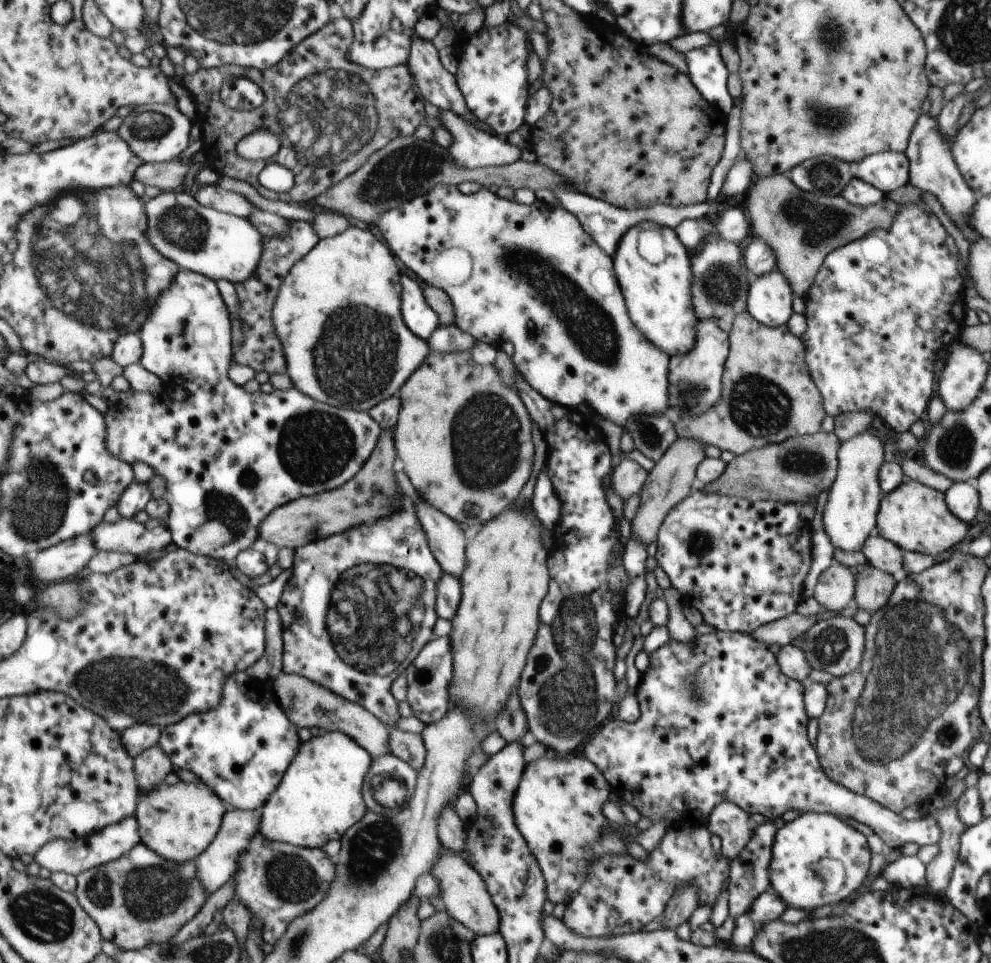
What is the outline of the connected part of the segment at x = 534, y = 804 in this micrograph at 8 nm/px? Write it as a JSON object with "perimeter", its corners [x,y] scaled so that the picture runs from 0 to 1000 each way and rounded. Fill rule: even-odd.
{"perimeter":[[[573,783],[571,787],[559,787],[551,785],[531,794],[528,808],[525,809],[523,820],[521,820],[520,835],[517,843],[520,844],[520,854],[524,862],[532,871],[532,876],[543,890],[545,899],[548,900],[549,910],[553,917],[553,935],[558,939],[569,939],[573,941],[577,930],[585,924],[585,920],[593,914],[595,897],[603,893],[609,887],[634,887],[632,872],[624,864],[614,864],[617,855],[607,845],[607,837],[615,829],[616,815],[612,805],[596,789],[589,785]]]}

